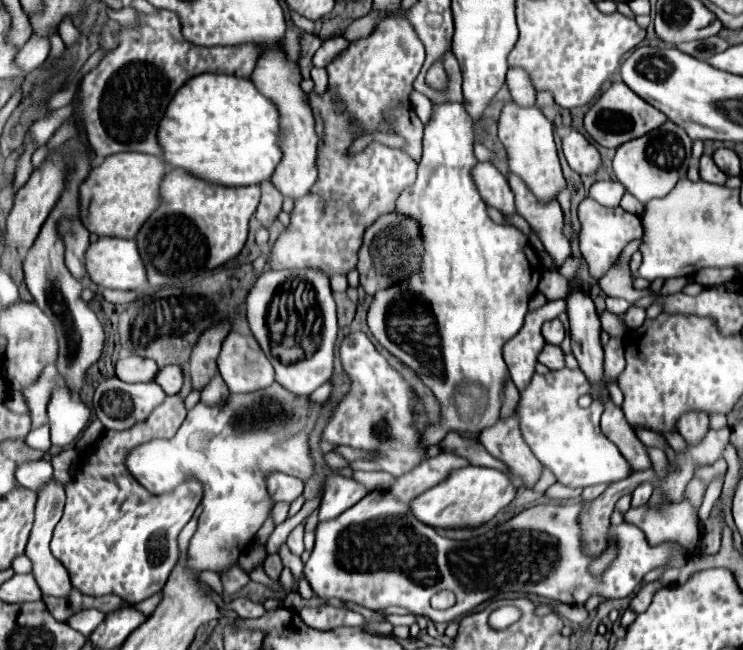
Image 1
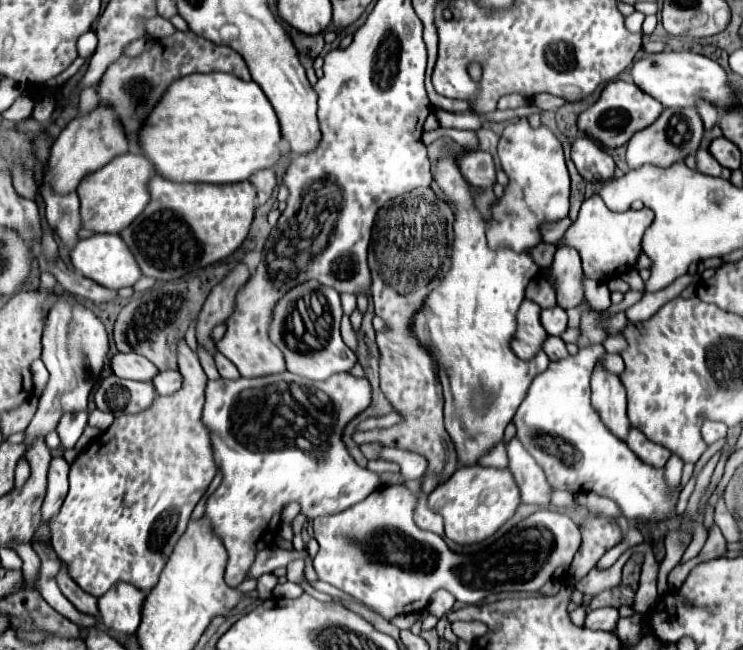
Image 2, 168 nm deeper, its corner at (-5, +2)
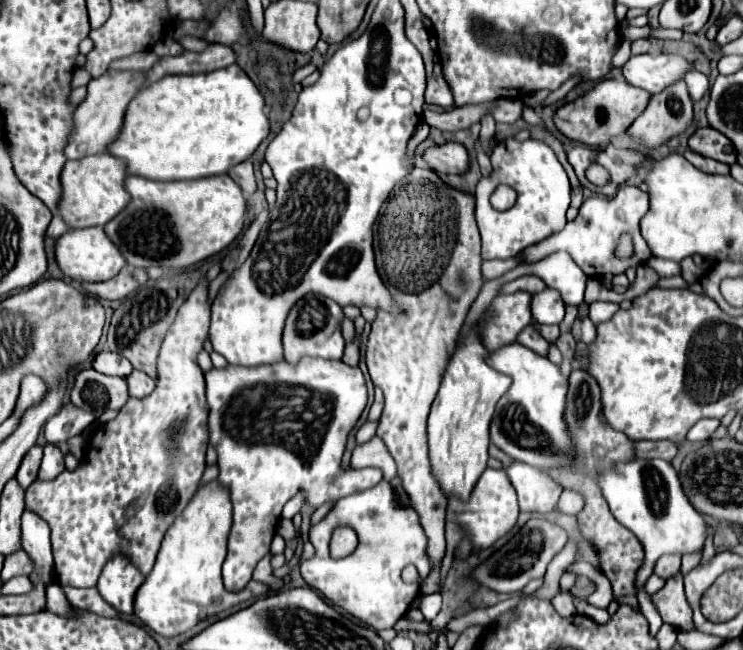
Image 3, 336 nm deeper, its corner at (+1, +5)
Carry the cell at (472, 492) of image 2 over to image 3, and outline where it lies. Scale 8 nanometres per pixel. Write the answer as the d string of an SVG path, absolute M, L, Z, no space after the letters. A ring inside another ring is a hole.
M487 468L483 472L483 476L479 478L477 486L473 488L473 494L471 494L469 502L461 502L457 498L451 498L449 504L447 504L445 522L446 554L441 565L440 591L443 588L447 573L451 568L455 546L457 546L457 542L465 534L471 536L475 548L479 548L479 550L489 548L489 546L493 546L499 538L503 538L517 524L517 516L519 516L517 494L515 494L515 488L511 486L505 470Z

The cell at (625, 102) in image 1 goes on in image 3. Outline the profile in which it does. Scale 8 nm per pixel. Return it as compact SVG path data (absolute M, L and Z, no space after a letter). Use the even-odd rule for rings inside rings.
M601 80L587 94L557 108L553 114L553 122L557 130L569 140L587 146L605 146L609 144L609 138L623 134L633 124L633 120L643 112L647 102L649 102L649 92L641 88L629 86L627 82Z

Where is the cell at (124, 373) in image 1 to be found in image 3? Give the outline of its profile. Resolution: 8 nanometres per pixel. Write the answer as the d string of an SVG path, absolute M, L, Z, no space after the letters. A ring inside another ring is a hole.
M99 352L93 360L93 368L97 372L109 374L109 376L121 376L121 378L131 374L131 370L133 370L133 366L127 364L125 358L115 352Z

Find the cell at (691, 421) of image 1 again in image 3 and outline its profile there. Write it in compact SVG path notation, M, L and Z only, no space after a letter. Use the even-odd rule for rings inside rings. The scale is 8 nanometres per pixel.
M717 418L699 420L699 422L687 432L687 438L691 438L691 442L705 442L707 438L711 438L711 434L717 430L717 426L719 426L719 420L717 420Z

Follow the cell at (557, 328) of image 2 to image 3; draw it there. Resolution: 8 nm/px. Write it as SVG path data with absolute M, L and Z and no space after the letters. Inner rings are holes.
M545 288L533 294L531 314L537 324L559 324L565 316L565 302L559 292L553 288Z

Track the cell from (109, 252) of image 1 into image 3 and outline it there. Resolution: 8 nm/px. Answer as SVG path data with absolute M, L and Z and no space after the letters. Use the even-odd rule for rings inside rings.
M99 226L67 230L55 242L55 260L59 270L77 282L105 282L125 266L123 256L119 254L119 250L115 250L115 244L107 238L105 230Z

